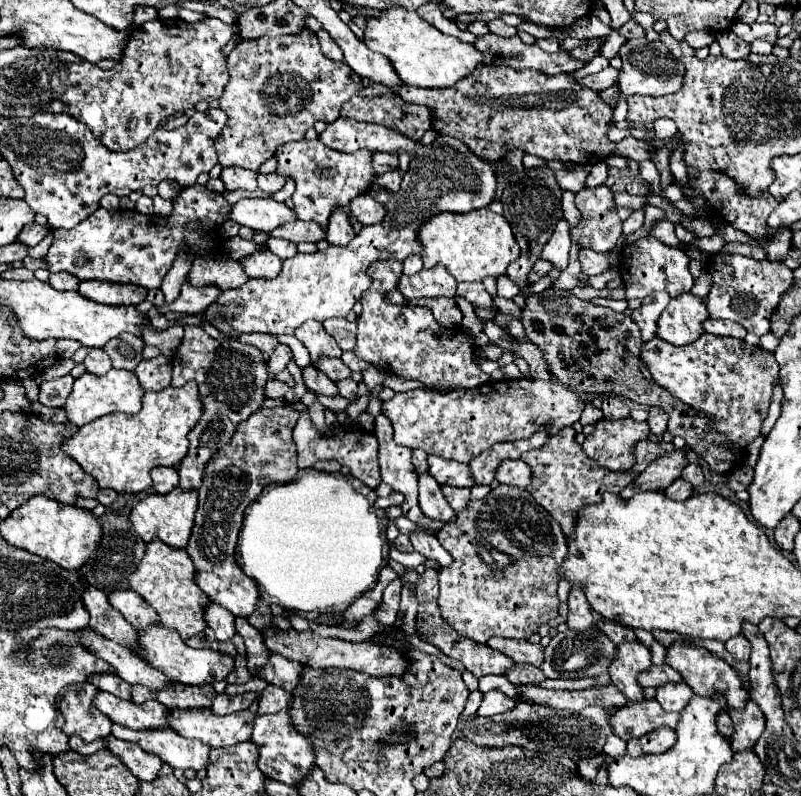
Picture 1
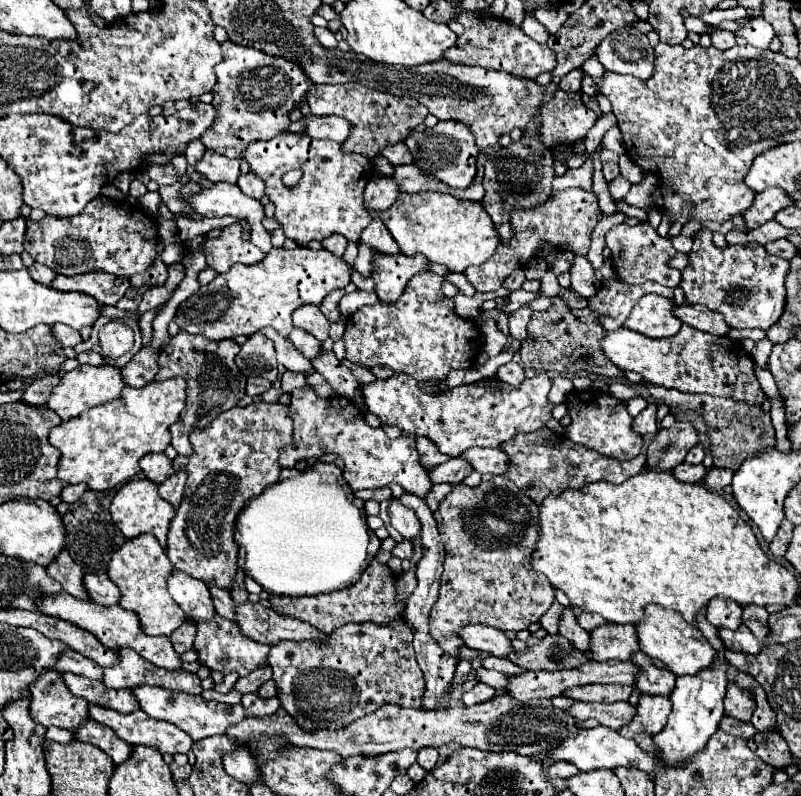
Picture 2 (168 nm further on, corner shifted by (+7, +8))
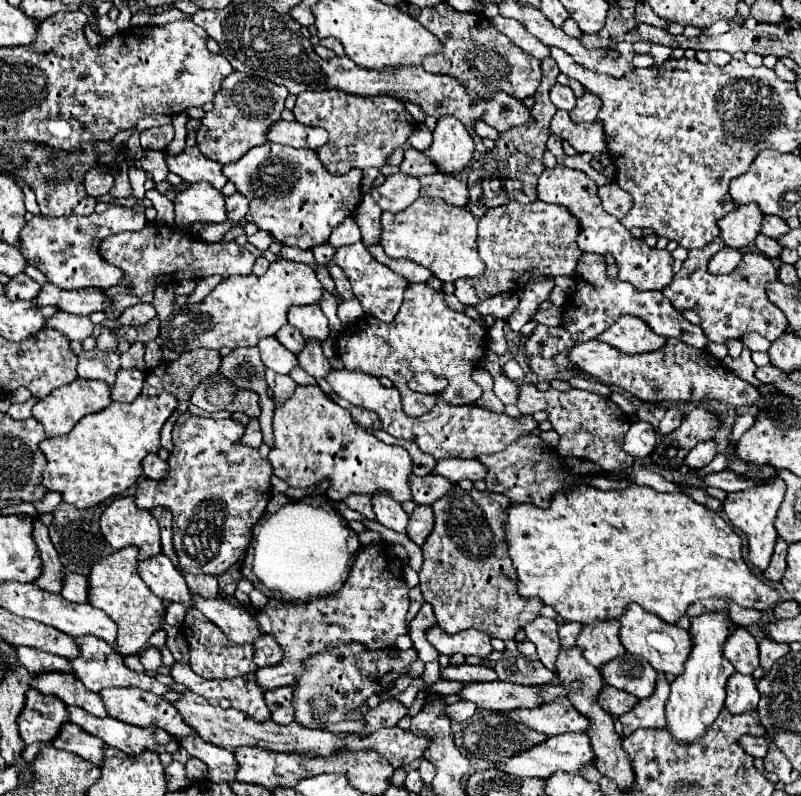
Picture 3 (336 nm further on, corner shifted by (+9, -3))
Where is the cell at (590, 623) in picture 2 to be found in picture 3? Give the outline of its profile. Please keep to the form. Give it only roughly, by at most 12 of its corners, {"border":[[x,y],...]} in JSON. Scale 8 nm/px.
{"border":[[564,623],[558,629],[562,647],[576,643],[582,623]]}

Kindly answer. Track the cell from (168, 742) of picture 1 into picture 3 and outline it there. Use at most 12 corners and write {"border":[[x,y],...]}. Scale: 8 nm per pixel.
{"border":[[68,707],[70,721],[128,755],[176,753],[166,731]]}

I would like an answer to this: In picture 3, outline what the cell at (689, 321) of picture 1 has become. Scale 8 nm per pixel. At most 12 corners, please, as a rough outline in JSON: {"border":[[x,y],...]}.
{"border":[[620,317],[600,341],[622,353],[652,353],[664,347],[648,323]]}

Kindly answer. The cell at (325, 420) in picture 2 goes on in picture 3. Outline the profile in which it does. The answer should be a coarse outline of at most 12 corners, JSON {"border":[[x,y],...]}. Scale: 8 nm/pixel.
{"border":[[318,385],[276,405],[274,475],[412,501],[412,459]]}

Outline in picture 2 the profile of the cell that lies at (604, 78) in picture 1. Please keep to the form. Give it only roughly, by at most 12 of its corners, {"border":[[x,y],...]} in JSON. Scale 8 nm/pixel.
{"border":[[572,70],[560,80],[564,92],[580,92],[582,70]]}

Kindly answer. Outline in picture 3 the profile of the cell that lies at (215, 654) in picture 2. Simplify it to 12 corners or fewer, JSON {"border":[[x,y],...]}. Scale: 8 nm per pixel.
{"border":[[198,609],[182,633],[204,679],[254,673],[254,645],[232,643]]}

